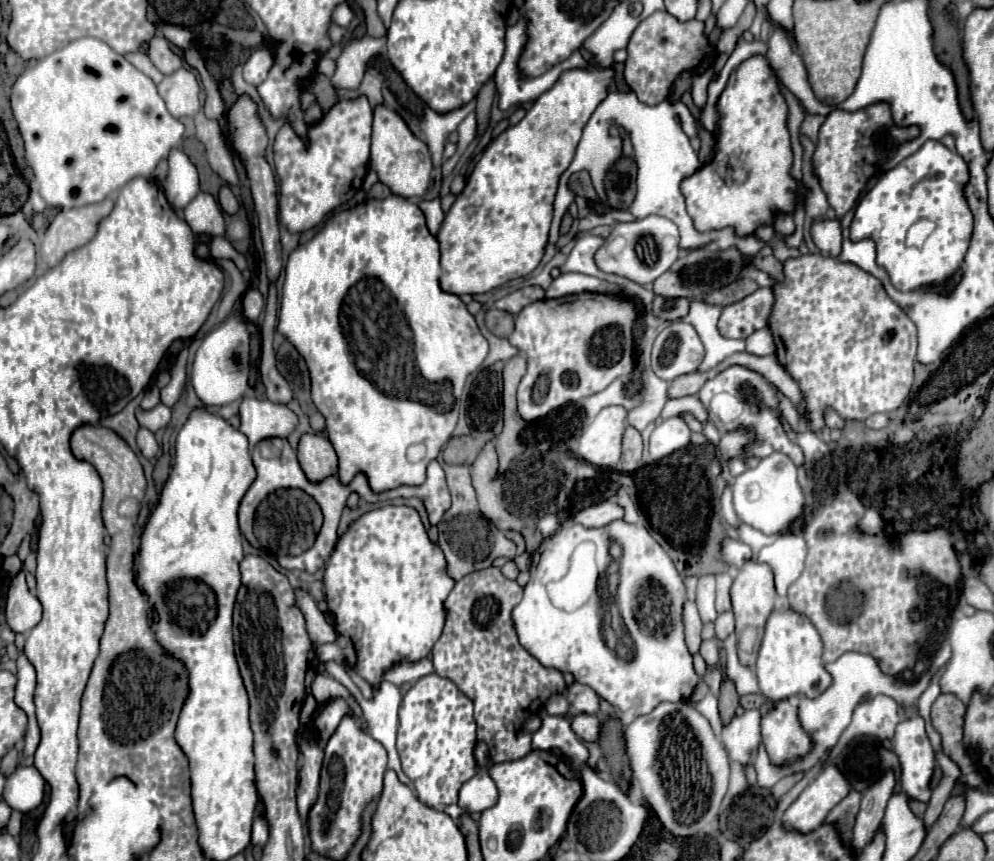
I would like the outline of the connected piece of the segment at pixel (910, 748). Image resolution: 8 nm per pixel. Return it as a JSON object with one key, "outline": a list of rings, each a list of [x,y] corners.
{"outline":[[[920,715],[904,719],[896,727],[894,753],[902,765],[902,787],[918,801],[930,801],[930,777],[936,769],[934,749],[924,729],[924,719]]]}

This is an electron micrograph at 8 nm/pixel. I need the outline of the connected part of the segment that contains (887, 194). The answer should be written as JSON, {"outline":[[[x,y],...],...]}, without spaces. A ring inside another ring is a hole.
{"outline":[[[926,141],[914,155],[886,171],[880,181],[864,193],[856,205],[850,225],[850,239],[874,239],[878,253],[876,261],[886,269],[892,285],[900,291],[944,283],[960,267],[970,245],[972,213],[962,195],[966,181],[968,167],[964,159],[956,151],[944,147],[940,141]],[[920,217],[932,219],[938,227],[928,237],[928,245],[924,245],[924,249],[906,247],[904,235]]]}

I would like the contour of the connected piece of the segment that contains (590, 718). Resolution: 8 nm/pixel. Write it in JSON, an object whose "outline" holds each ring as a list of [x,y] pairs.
{"outline":[[[580,713],[580,715],[572,717],[572,729],[574,729],[574,733],[576,733],[584,743],[598,741],[598,737],[600,737],[600,727],[602,727],[602,721],[600,721],[596,715]]]}

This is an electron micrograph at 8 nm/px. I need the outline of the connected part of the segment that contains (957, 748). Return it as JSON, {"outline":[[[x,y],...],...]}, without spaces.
{"outline":[[[942,693],[932,705],[932,725],[942,737],[944,753],[964,769],[962,775],[968,775],[978,765],[974,759],[966,757],[966,751],[962,749],[964,711],[966,711],[966,705],[962,705],[962,701],[958,701],[958,697],[954,697],[950,693]]]}

